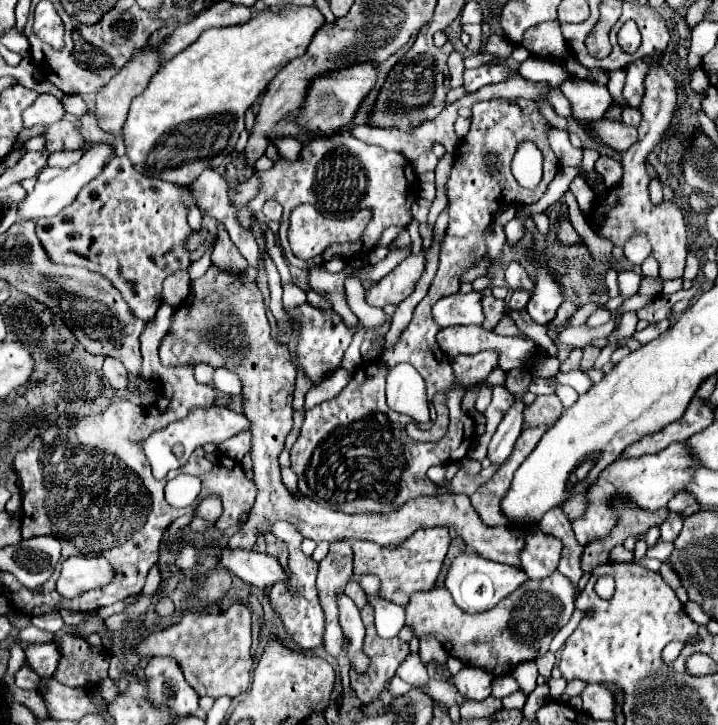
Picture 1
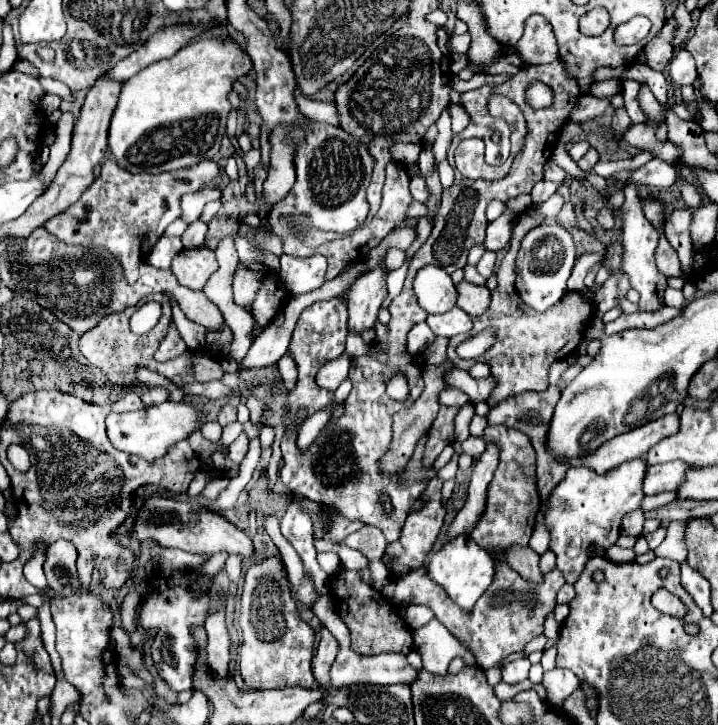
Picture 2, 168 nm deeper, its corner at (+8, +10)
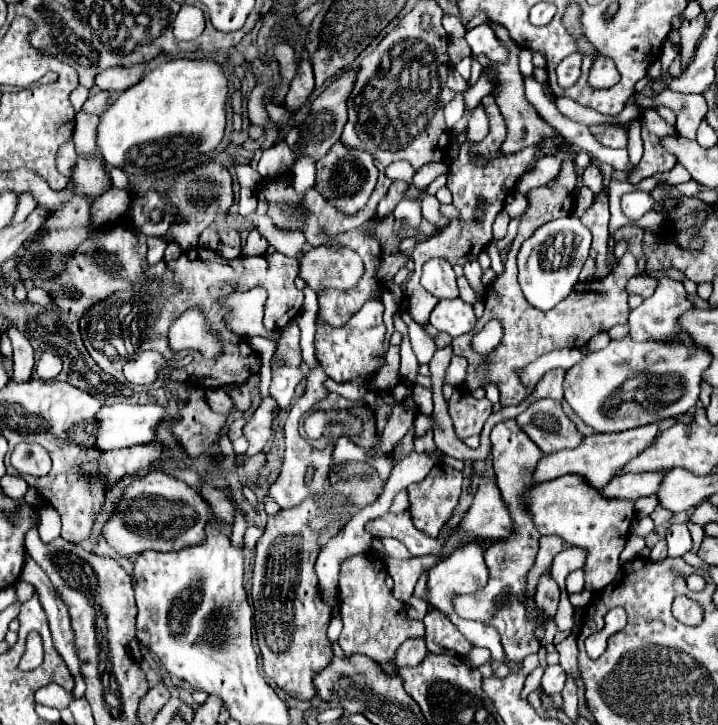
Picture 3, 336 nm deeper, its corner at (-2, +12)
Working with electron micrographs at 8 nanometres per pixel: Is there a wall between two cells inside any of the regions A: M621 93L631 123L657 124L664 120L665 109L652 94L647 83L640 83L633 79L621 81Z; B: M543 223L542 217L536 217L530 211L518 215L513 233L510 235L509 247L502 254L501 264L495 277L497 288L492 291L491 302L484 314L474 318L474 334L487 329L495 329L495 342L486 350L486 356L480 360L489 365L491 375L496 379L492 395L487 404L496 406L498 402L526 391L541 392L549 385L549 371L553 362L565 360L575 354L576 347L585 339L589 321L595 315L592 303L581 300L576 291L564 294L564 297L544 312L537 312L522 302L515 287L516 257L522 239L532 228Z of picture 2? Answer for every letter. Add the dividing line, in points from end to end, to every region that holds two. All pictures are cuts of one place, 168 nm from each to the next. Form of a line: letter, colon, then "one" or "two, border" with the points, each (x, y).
A: two, border (641, 83), (637, 91), (638, 104), (648, 121)
B: one

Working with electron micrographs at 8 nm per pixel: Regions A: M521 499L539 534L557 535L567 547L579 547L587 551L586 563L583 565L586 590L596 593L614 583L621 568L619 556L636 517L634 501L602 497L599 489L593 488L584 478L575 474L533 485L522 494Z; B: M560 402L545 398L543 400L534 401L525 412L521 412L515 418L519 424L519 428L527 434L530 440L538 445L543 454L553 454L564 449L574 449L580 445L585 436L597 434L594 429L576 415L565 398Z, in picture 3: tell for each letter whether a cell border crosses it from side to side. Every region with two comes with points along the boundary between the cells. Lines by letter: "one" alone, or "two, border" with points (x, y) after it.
A: one
B: two, border (560, 401), (561, 409), (585, 435)

